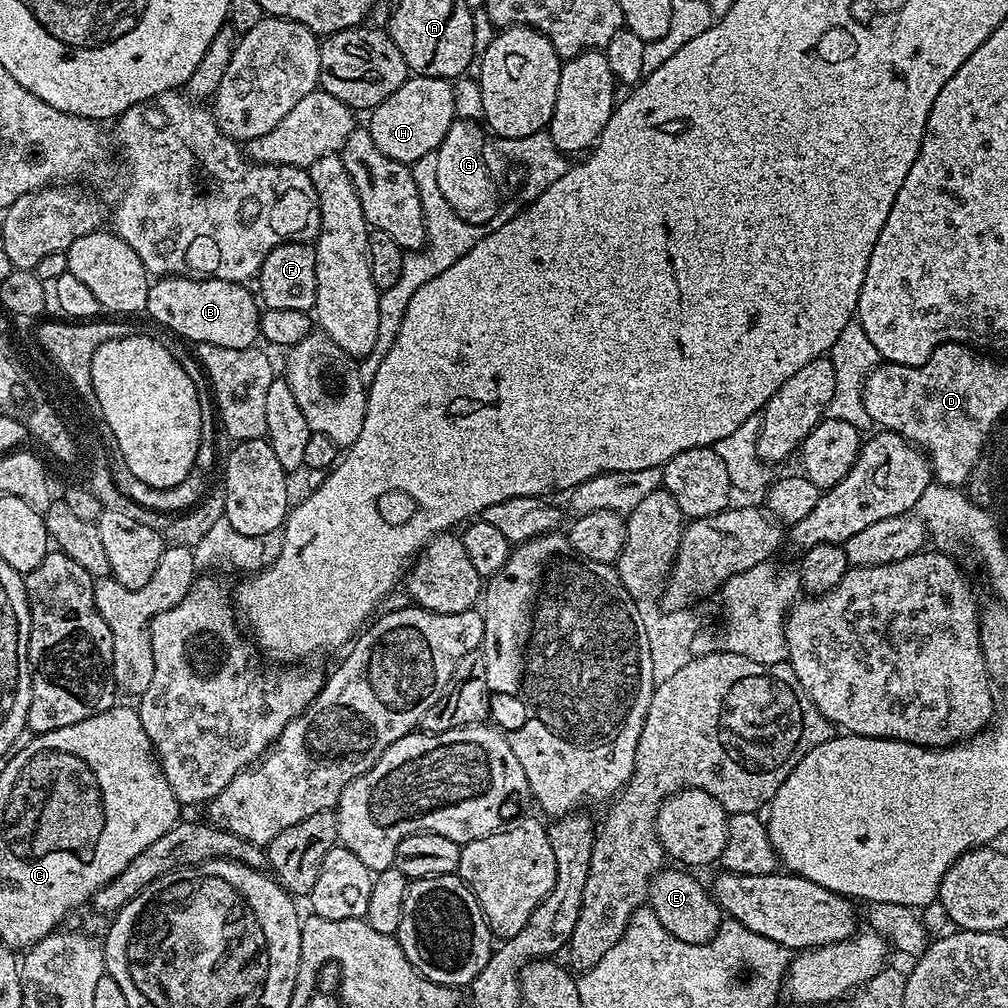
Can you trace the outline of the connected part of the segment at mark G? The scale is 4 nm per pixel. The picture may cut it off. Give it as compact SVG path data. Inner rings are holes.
M459 117L435 151L438 188L454 212L467 224L487 225L486 222L497 217L502 206L500 176L508 162L487 135L489 133L479 121Z

